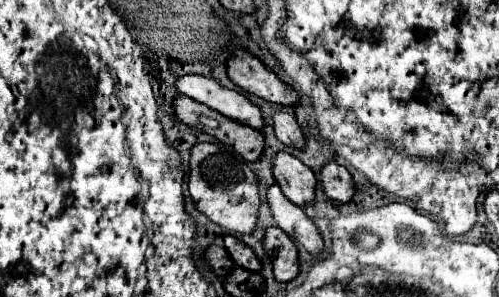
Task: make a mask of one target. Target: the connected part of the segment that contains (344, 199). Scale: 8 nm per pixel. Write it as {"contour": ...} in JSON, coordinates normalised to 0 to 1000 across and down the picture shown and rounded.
{"contour":[[[675,549],[651,556],[639,589],[639,616],[647,623],[651,650],[679,684],[703,684],[711,657],[711,609],[687,556]]]}

